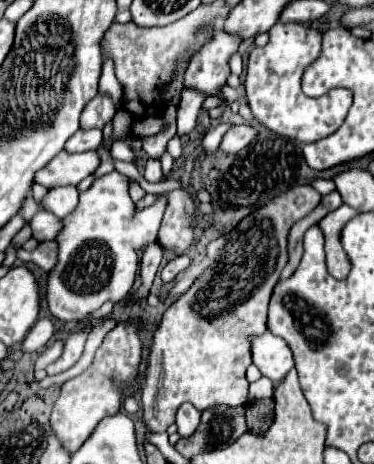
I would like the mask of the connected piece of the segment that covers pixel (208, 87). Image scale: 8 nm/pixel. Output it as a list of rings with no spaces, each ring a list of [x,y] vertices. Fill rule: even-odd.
[[[217,30],[213,40],[207,42],[205,48],[189,62],[183,76],[183,86],[195,88],[205,96],[217,96],[219,100],[225,100],[221,88],[227,84],[231,74],[229,60],[237,52],[239,44],[241,38],[233,38],[231,34]]]

